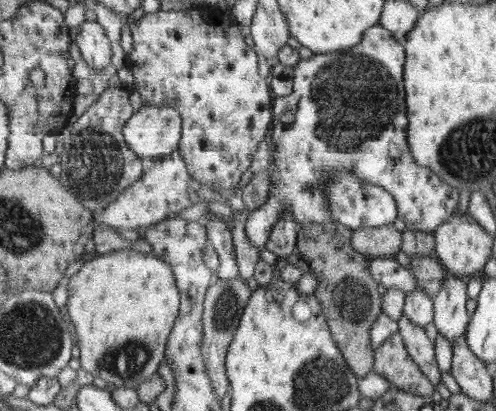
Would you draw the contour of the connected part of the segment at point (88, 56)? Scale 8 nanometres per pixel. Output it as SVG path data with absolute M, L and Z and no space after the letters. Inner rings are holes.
M87 22L78 25L79 33L75 44L79 48L84 62L97 71L103 71L111 65L113 47L105 35L103 25L98 22Z

